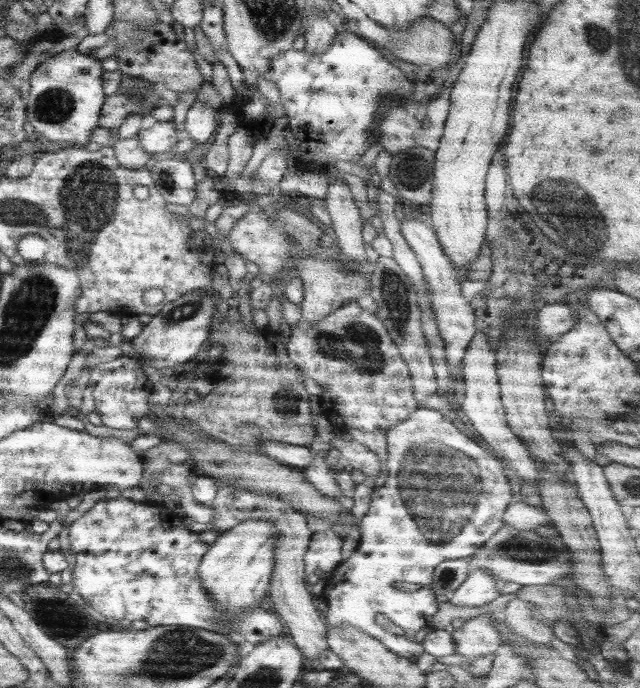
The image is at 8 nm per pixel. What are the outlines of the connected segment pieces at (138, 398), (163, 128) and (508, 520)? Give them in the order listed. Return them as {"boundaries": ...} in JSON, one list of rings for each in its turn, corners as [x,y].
{"boundaries":[[[[119,356],[114,360],[96,363],[92,368],[83,368],[90,376],[92,392],[95,398],[95,410],[102,418],[104,426],[116,430],[132,430],[138,426],[138,420],[149,412],[148,397],[153,385],[144,376],[143,367],[127,356]]],[[[157,121],[152,127],[142,129],[136,135],[139,136],[139,143],[143,149],[152,156],[170,151],[183,136],[176,132],[173,121]]],[[[512,500],[501,519],[506,526],[511,526],[514,530],[534,531],[536,527],[546,526],[549,516],[545,509],[542,511],[538,507]]]]}

